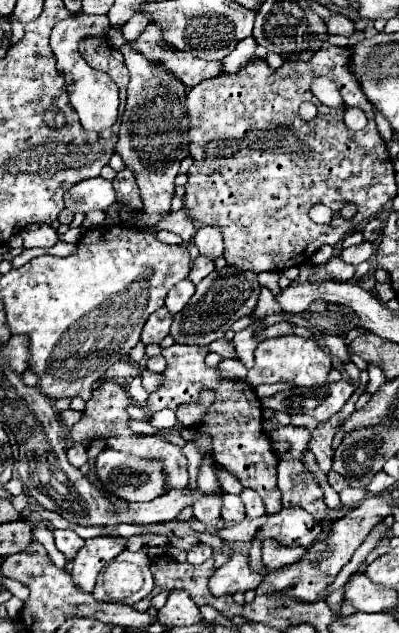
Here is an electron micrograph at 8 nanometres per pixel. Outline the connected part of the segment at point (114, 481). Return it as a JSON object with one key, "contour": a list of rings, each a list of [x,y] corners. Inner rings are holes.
{"contour":[[[104,450],[96,458],[96,472],[102,482],[102,486],[116,494],[118,498],[124,498],[126,502],[150,502],[162,494],[168,492],[166,476],[164,476],[164,464],[160,460],[148,460],[142,456],[128,456],[116,450]]]}

